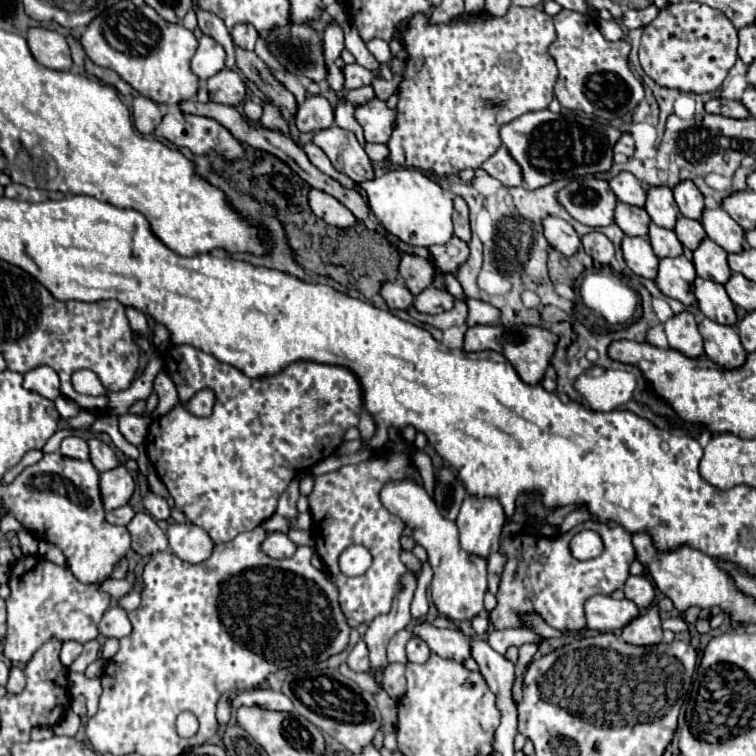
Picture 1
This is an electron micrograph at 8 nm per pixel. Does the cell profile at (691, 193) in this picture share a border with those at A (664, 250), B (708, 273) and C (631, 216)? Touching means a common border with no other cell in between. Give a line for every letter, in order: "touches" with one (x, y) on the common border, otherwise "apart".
A: apart
B: apart
C: apart

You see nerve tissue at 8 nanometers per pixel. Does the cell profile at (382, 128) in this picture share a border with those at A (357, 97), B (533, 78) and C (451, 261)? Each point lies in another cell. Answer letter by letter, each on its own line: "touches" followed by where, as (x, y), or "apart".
A: touches (366, 102)
B: touches (390, 136)
C: apart

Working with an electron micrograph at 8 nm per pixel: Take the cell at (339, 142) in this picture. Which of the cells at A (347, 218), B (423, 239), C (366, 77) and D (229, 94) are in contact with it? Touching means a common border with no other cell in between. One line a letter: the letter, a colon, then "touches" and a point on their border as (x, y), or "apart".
A: apart
B: touches (367, 179)
C: apart
D: apart

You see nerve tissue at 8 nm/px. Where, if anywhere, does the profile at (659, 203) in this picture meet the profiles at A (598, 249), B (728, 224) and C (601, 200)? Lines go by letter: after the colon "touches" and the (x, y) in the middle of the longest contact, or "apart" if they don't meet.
A: apart
B: apart
C: apart

